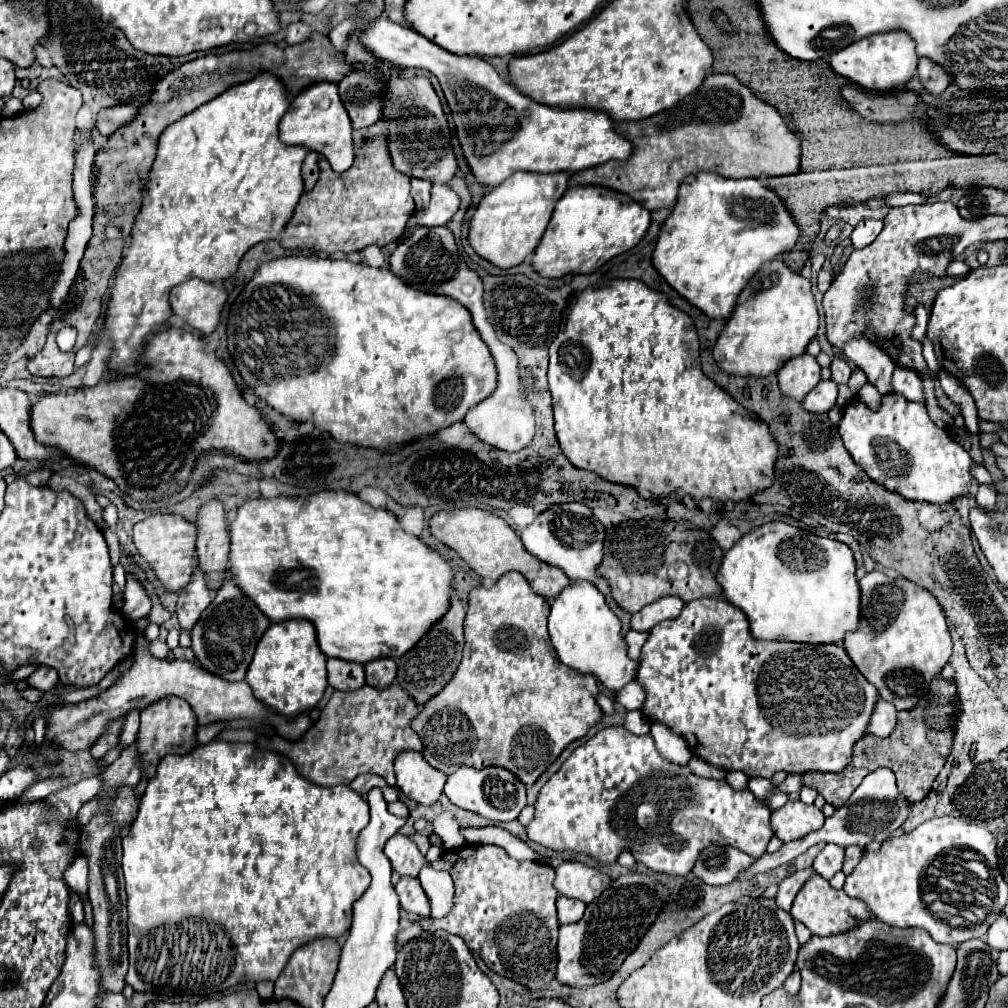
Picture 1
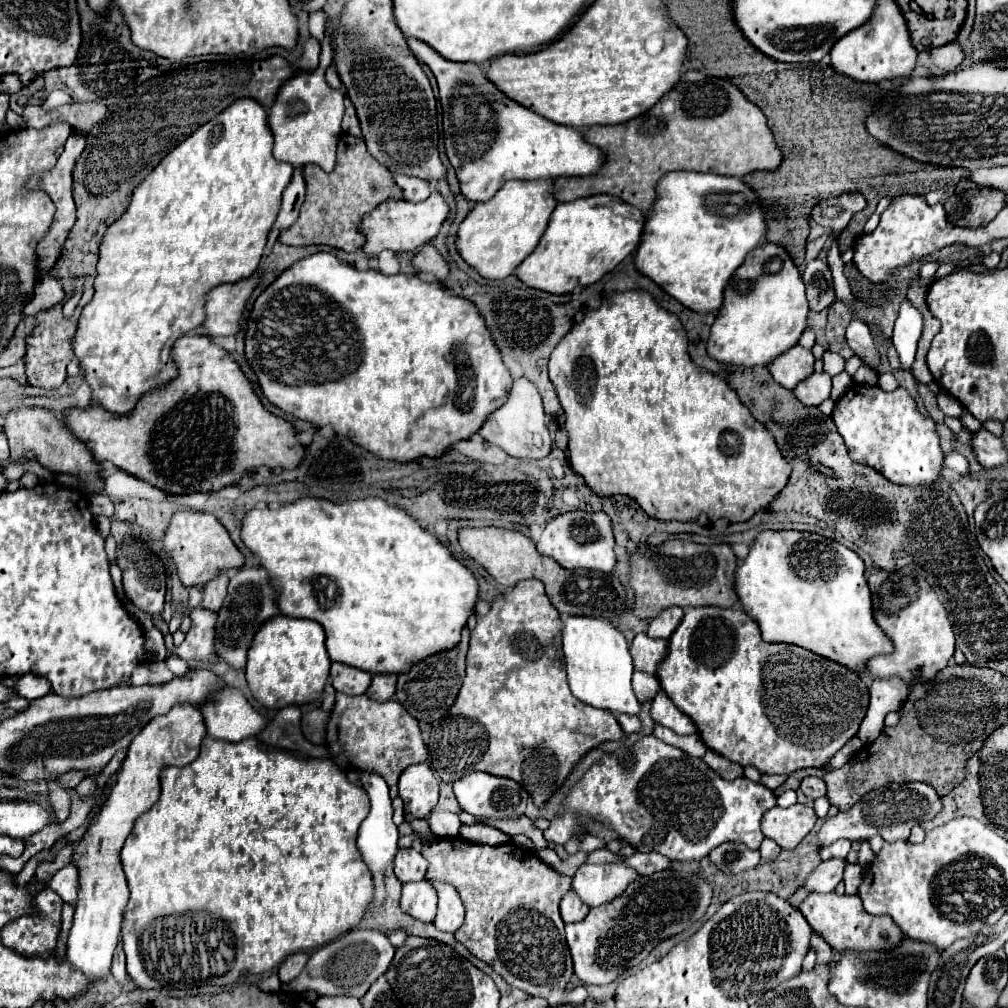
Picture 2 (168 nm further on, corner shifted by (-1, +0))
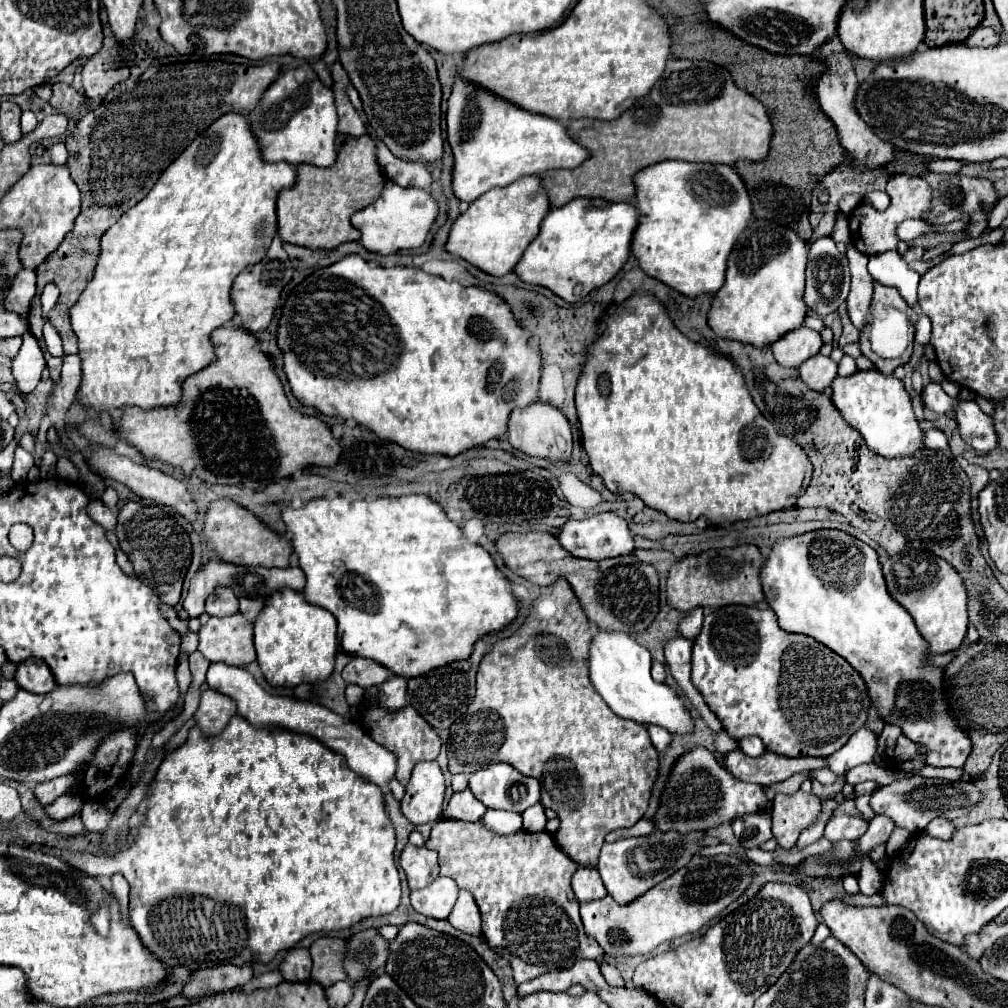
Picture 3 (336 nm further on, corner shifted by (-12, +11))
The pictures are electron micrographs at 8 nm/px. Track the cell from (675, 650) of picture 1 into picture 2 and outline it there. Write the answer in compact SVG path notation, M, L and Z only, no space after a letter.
M739 608L685 610L683 622L669 638L669 656L661 662L659 682L675 706L697 724L711 750L741 766L753 764L763 774L787 776L801 768L823 766L857 734L869 704L869 690L859 674L811 650L763 642L757 622Z

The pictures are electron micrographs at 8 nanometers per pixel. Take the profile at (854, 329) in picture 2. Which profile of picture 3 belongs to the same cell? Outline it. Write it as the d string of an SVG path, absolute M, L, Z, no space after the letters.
M850 245L846 251L846 257L850 263L850 273L852 273L852 287L850 287L850 295L846 299L848 313L850 313L850 321L862 331L864 325L868 323L874 279L866 269L868 255L860 253L854 245Z

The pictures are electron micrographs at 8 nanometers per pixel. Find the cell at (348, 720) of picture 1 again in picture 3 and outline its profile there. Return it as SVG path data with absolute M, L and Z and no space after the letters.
M362 703L362 709L358 711L360 721L358 725L376 741L380 741L384 747L392 749L392 753L398 759L398 769L396 769L396 779L406 787L410 781L410 773L414 769L416 763L420 761L432 761L438 757L440 753L440 737L438 733L432 729L432 725L428 725L424 721L424 717L420 717L416 713L416 709L412 709L410 705L398 709L398 711L390 711L386 707L382 707L380 703Z

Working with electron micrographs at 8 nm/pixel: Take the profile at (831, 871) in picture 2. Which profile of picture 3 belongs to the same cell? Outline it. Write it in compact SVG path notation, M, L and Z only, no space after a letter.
M876 815L876 817L870 821L868 831L866 831L860 839L854 841L856 853L870 853L876 845L886 843L888 837L890 837L890 833L892 833L892 829L894 829L894 823L892 823L888 817Z

